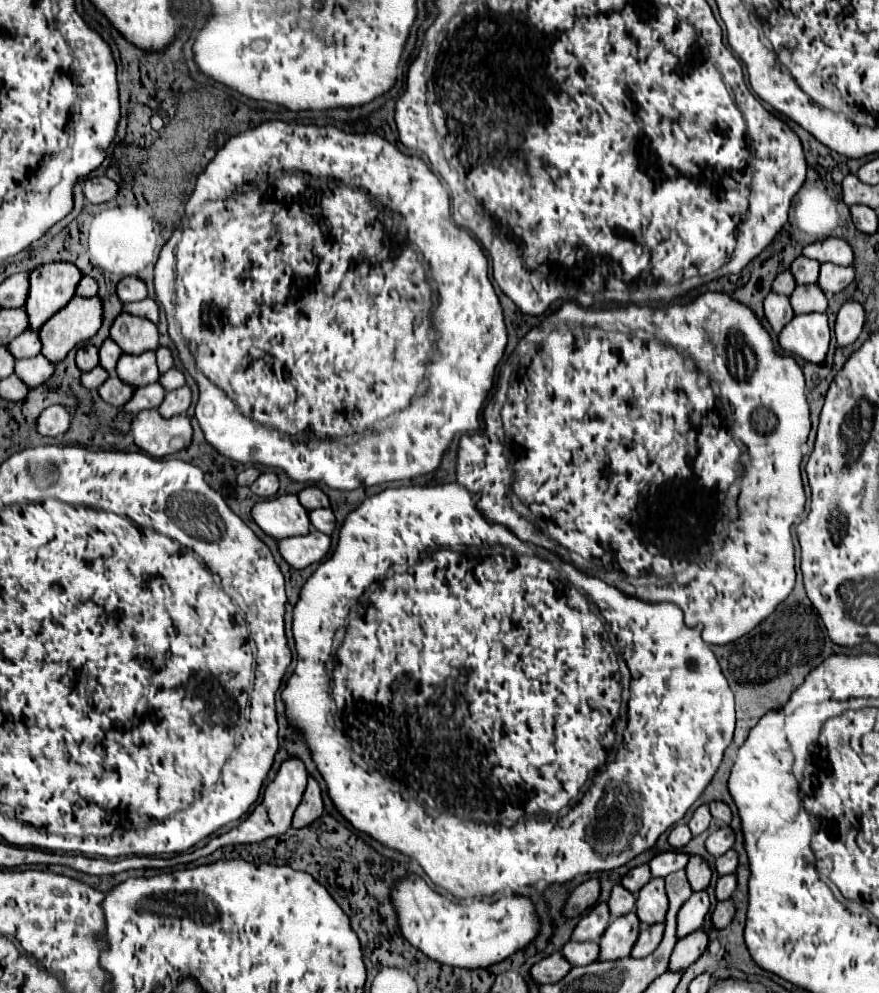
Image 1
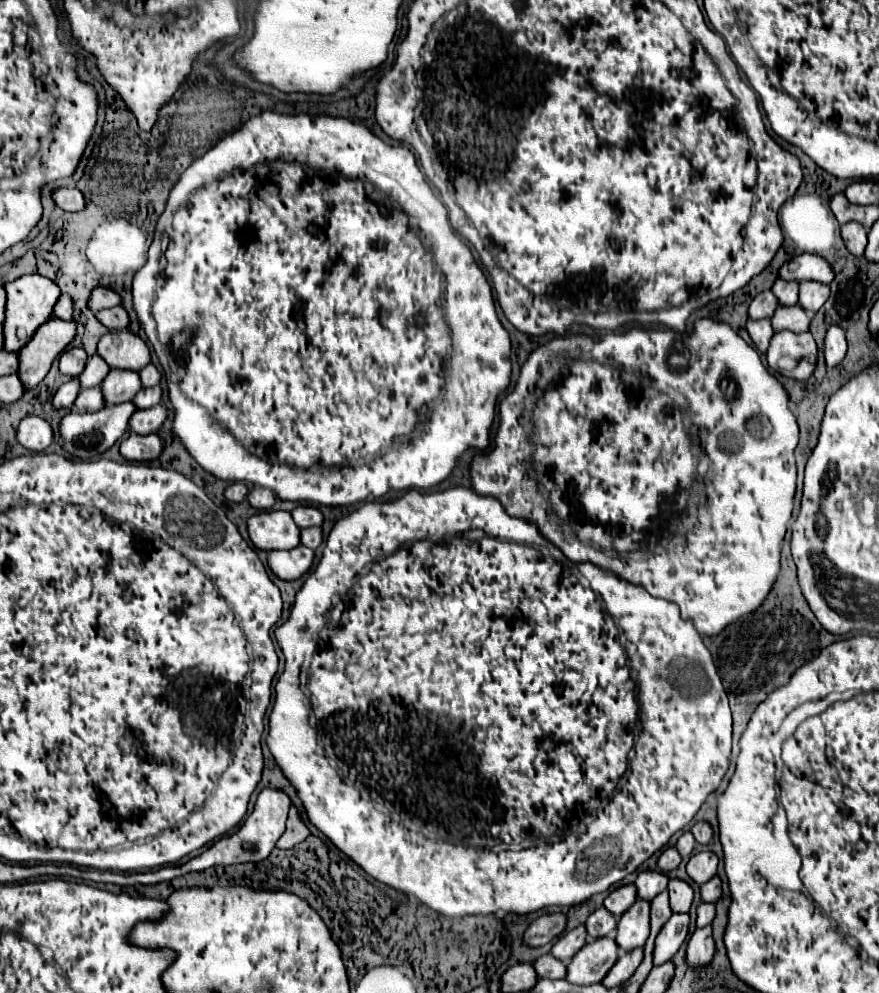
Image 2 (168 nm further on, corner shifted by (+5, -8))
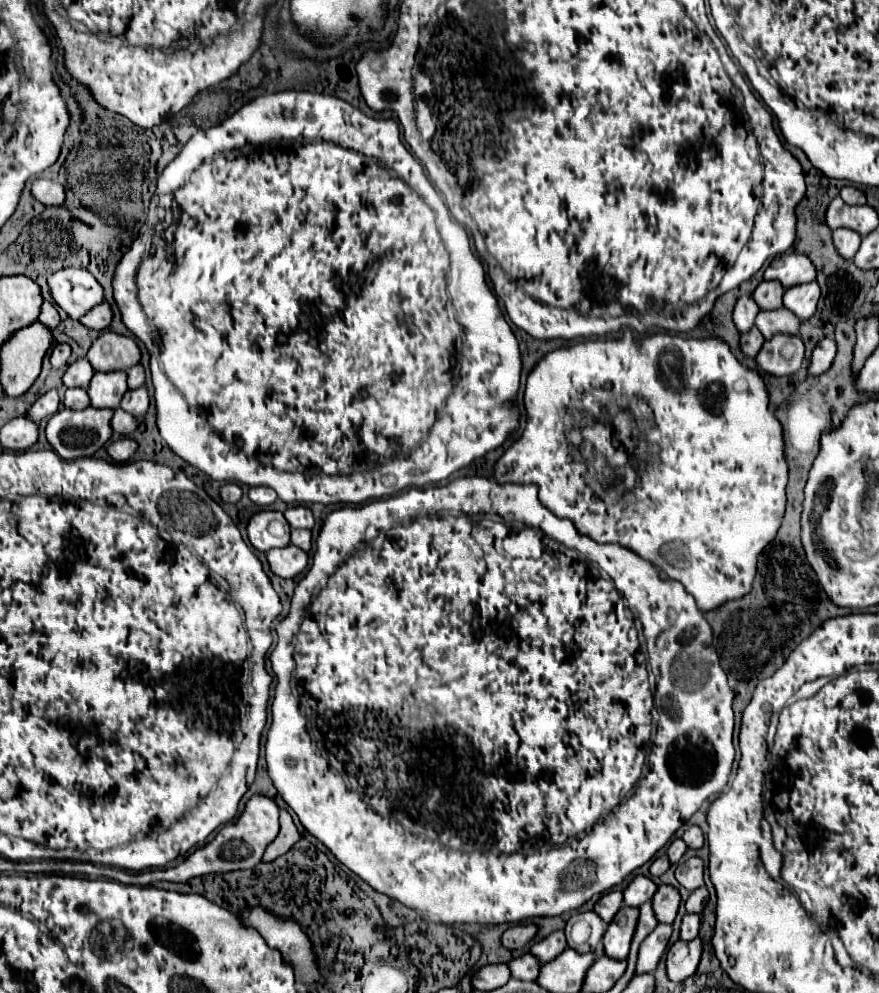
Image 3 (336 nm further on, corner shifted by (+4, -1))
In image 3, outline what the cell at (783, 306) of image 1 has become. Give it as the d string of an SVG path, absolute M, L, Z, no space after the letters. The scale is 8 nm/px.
M753 326L749 332L741 334L741 348L747 356L757 356L757 352L761 350L763 344L765 344L765 338L761 336L761 332L757 332L757 326Z

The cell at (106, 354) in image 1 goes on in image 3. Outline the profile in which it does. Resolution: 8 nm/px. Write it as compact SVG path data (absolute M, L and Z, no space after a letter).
M81 358L77 362L73 362L65 376L63 376L63 386L65 388L87 388L89 386L89 380L95 376L93 372L93 366L89 366L89 360L87 358Z

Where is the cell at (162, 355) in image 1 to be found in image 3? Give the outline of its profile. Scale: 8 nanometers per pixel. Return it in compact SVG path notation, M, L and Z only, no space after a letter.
M141 364L129 370L129 388L139 388L145 384L145 368Z

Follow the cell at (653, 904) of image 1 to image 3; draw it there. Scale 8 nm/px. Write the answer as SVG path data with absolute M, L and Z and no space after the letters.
M625 906L615 914L603 936L603 950L607 956L617 960L627 958L633 932L637 928L637 916L639 916L639 908L625 908Z

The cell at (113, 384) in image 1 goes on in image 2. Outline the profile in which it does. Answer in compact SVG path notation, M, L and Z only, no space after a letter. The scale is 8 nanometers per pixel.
M92 387L92 389L84 389L78 393L76 401L76 411L78 413L92 413L92 411L98 411L102 405L104 405L104 399L100 395L100 387Z

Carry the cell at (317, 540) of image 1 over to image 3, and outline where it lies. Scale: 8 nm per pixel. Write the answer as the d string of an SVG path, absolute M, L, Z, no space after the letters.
M289 544L285 548L271 548L267 552L267 560L273 574L281 578L293 578L307 568L309 556L295 544Z

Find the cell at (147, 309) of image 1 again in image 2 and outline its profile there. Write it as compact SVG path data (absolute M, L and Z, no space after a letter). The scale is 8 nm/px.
M118 305L118 307L112 307L112 309L104 309L104 311L98 311L96 313L96 319L112 329L112 331L120 331L120 329L126 329L128 327L128 313Z

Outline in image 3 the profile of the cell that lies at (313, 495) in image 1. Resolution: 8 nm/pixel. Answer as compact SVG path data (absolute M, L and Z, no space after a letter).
M293 506L285 510L285 518L291 524L291 528L313 528L315 526L313 512L307 506Z

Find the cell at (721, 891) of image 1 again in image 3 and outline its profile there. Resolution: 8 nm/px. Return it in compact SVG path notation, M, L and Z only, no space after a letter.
M685 914L683 924L681 924L681 938L691 940L699 934L699 926L701 926L701 914Z

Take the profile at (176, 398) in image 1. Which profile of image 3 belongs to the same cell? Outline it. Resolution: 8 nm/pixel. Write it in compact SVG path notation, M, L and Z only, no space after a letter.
M117 408L115 410L115 416L111 420L111 426L117 434L131 434L133 430L137 430L137 426L141 424L141 418L137 416L129 416L129 412Z

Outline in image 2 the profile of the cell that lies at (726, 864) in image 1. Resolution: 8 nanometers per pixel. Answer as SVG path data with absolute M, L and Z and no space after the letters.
M712 877L708 883L700 887L700 897L702 903L716 903L720 899L720 879Z

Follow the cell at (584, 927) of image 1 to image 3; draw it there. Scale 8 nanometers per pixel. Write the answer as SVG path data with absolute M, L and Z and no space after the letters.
M555 930L555 932L549 934L547 938L543 938L541 942L533 944L533 946L531 946L531 954L537 956L541 962L551 962L551 960L555 960L565 948L567 948L565 932L563 932L563 930Z

